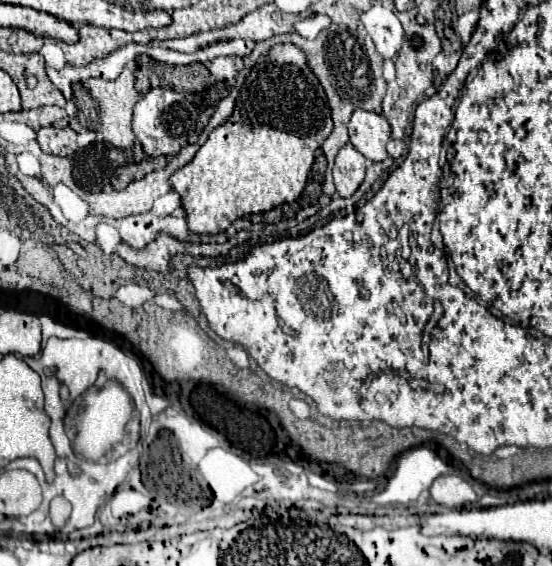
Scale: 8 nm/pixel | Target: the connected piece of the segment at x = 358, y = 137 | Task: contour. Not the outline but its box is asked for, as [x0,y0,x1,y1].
[349,108,391,162]

